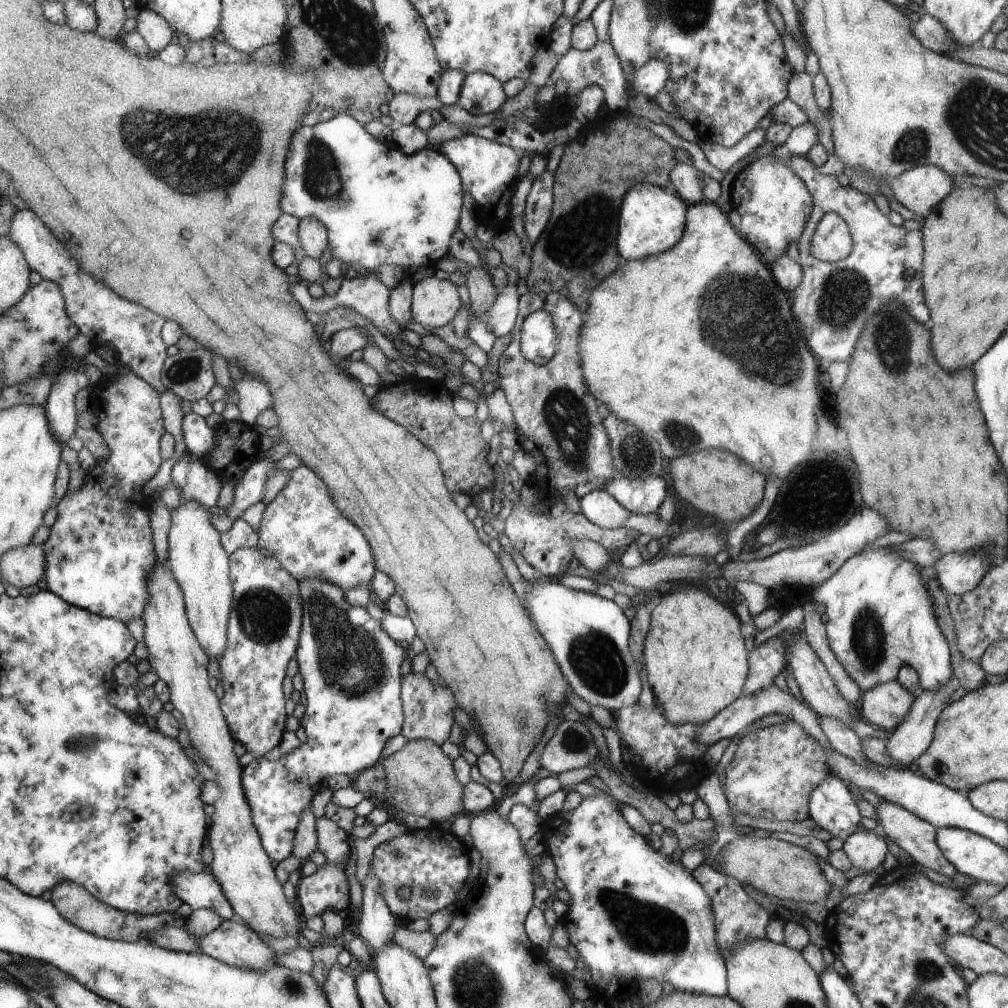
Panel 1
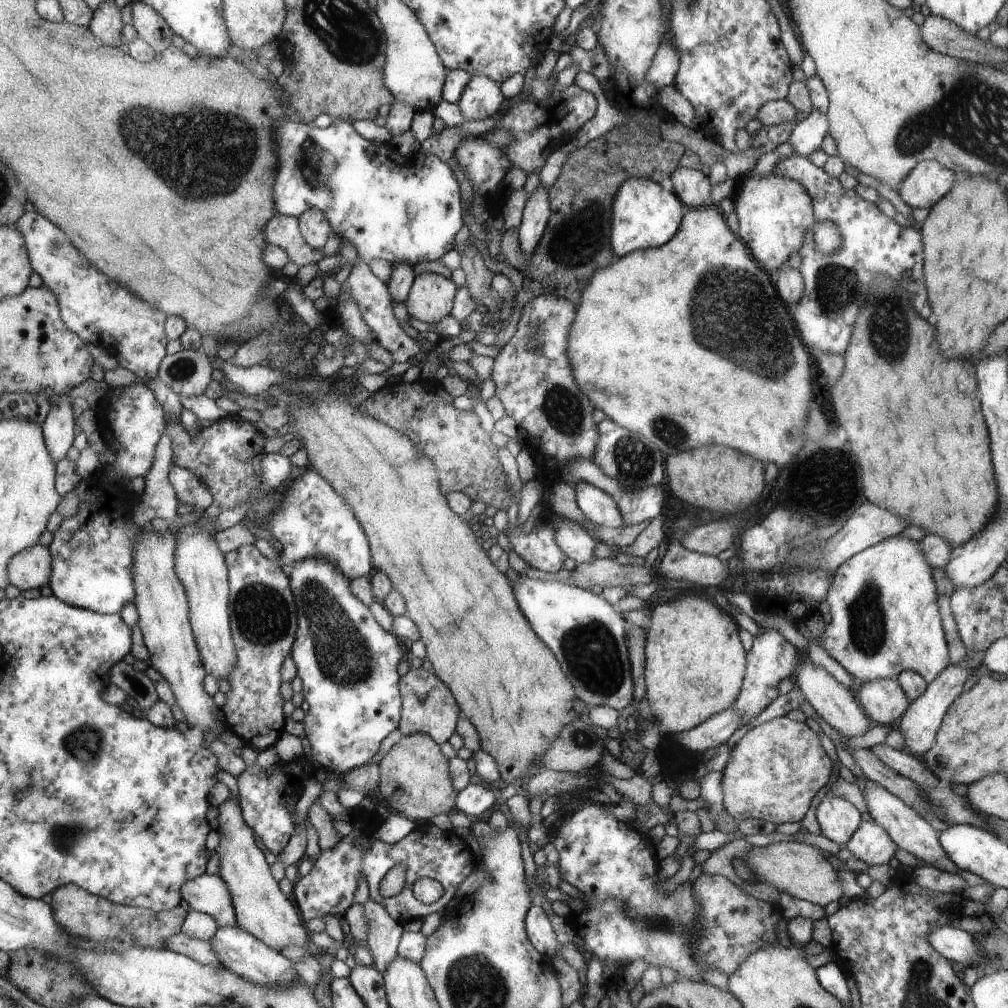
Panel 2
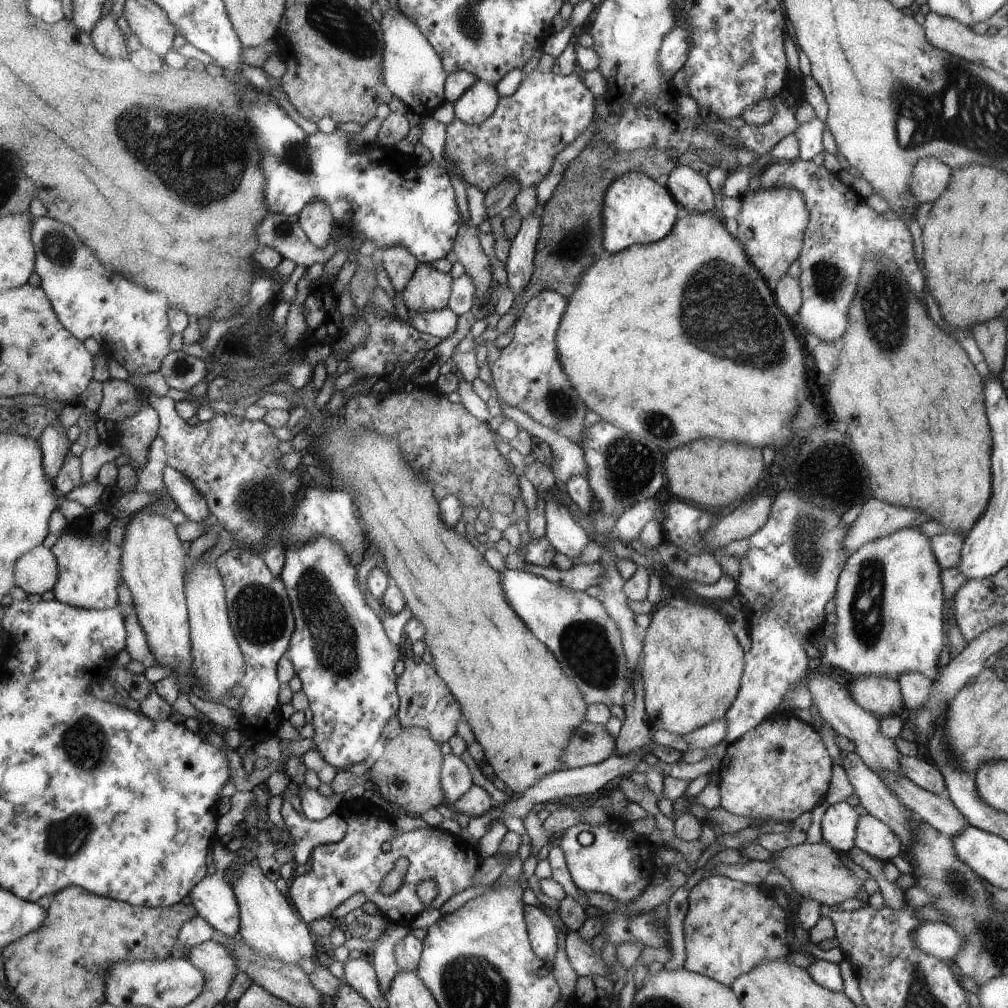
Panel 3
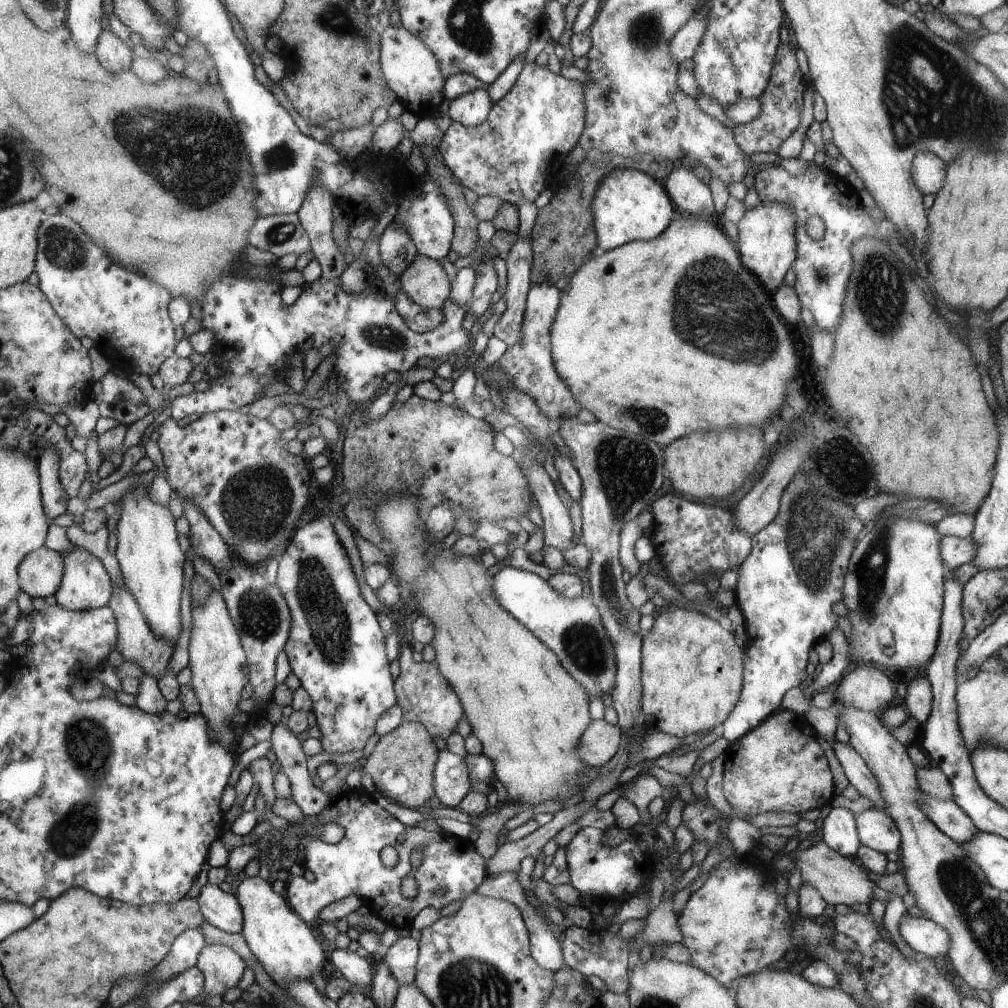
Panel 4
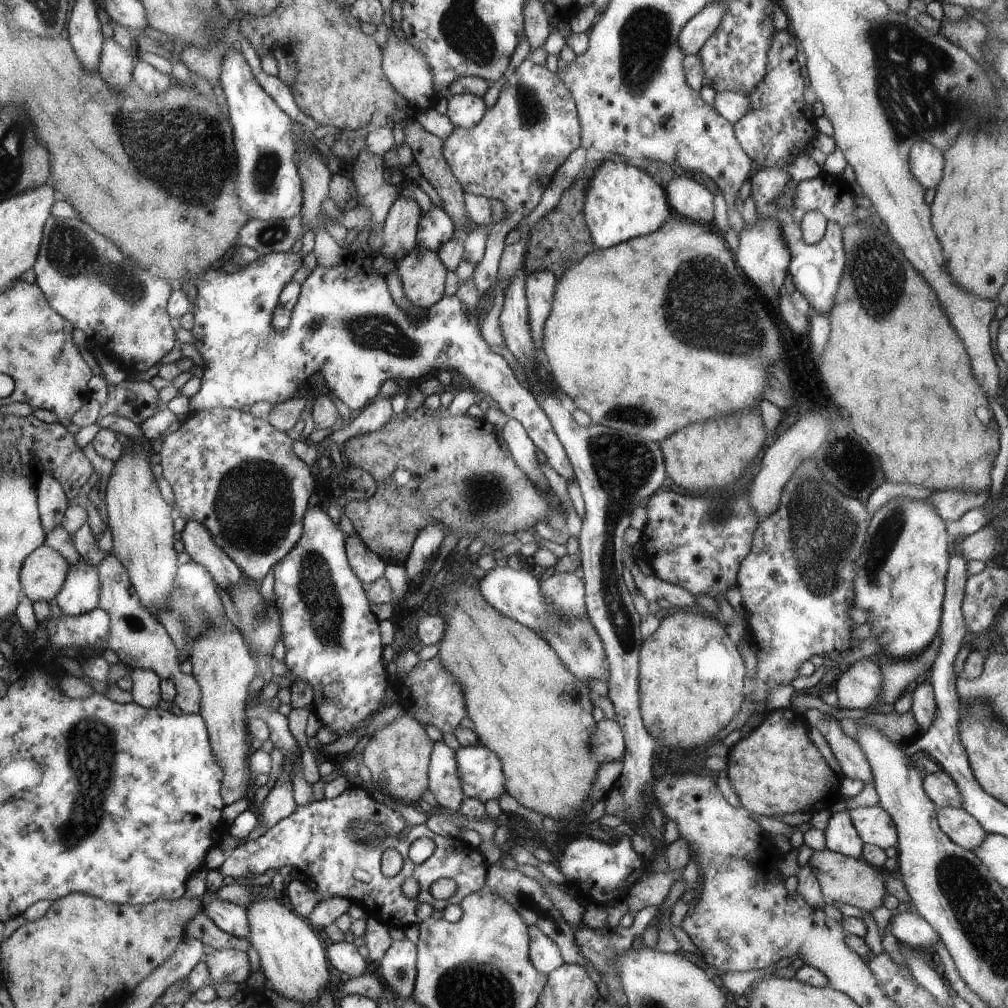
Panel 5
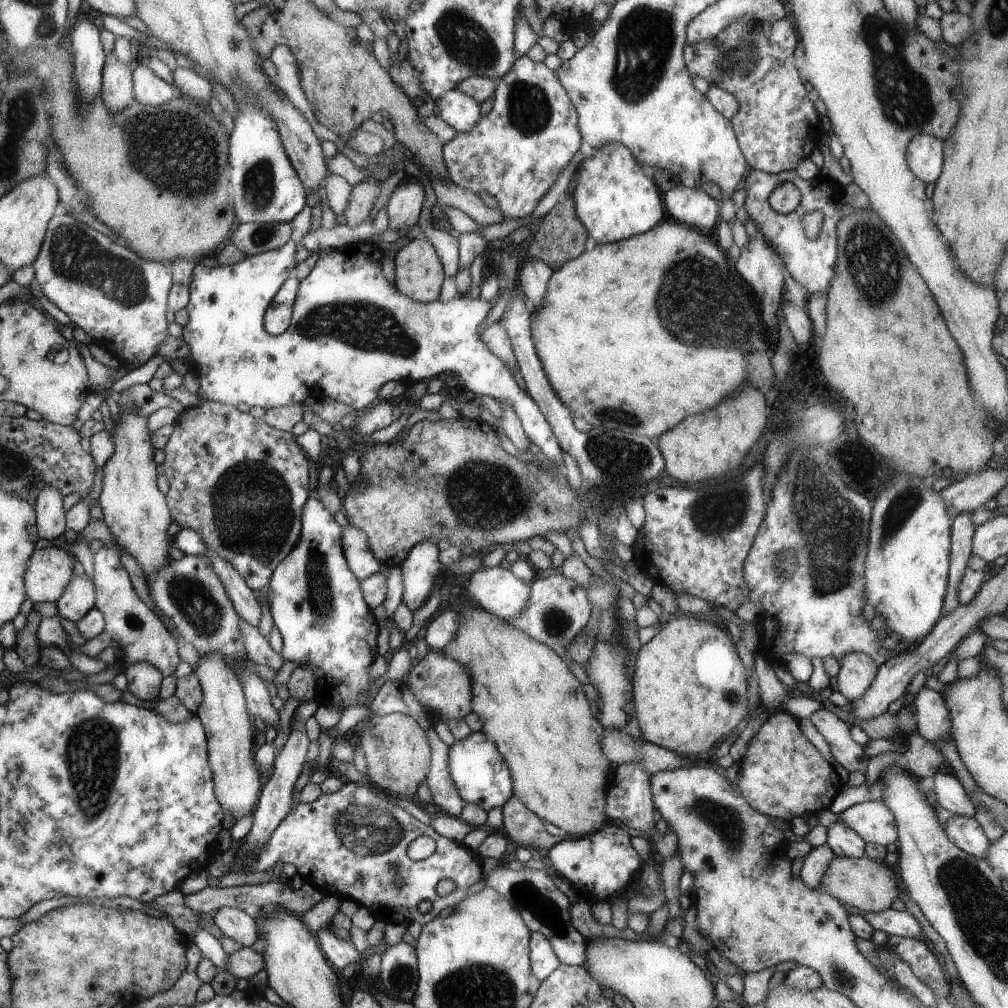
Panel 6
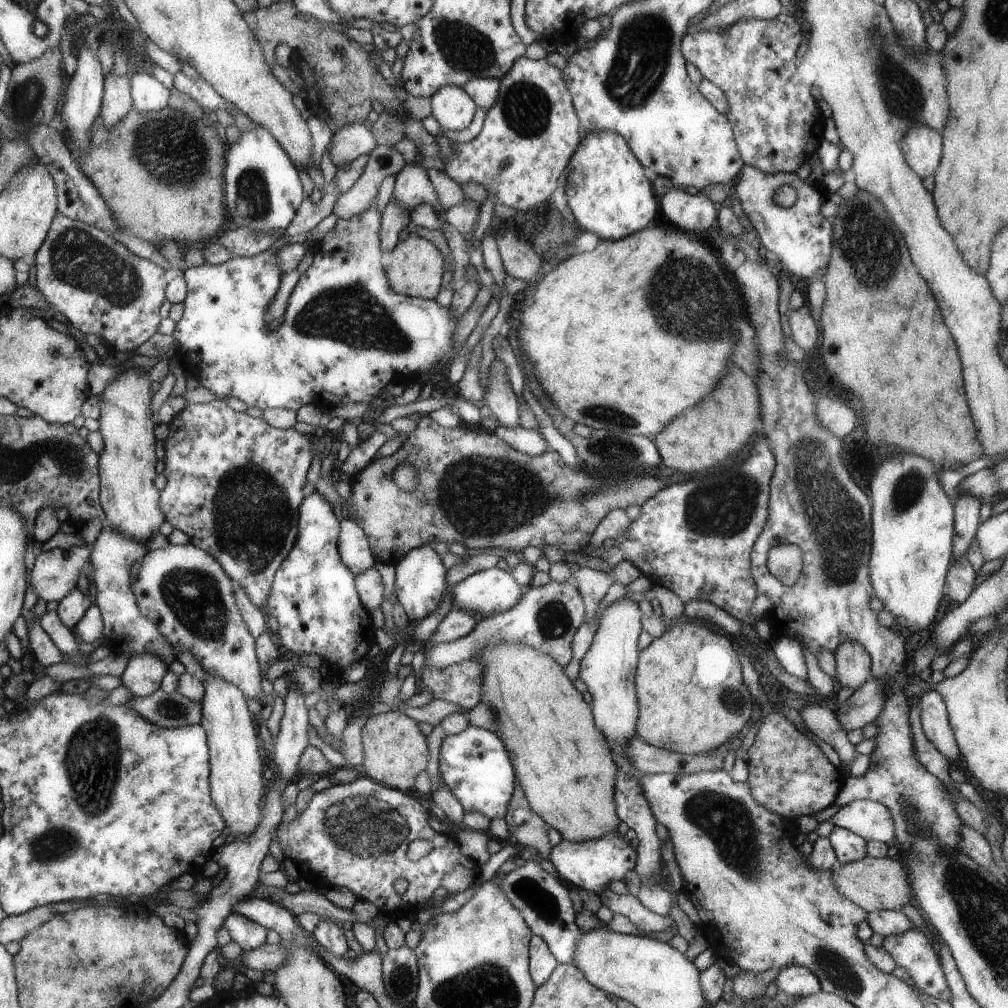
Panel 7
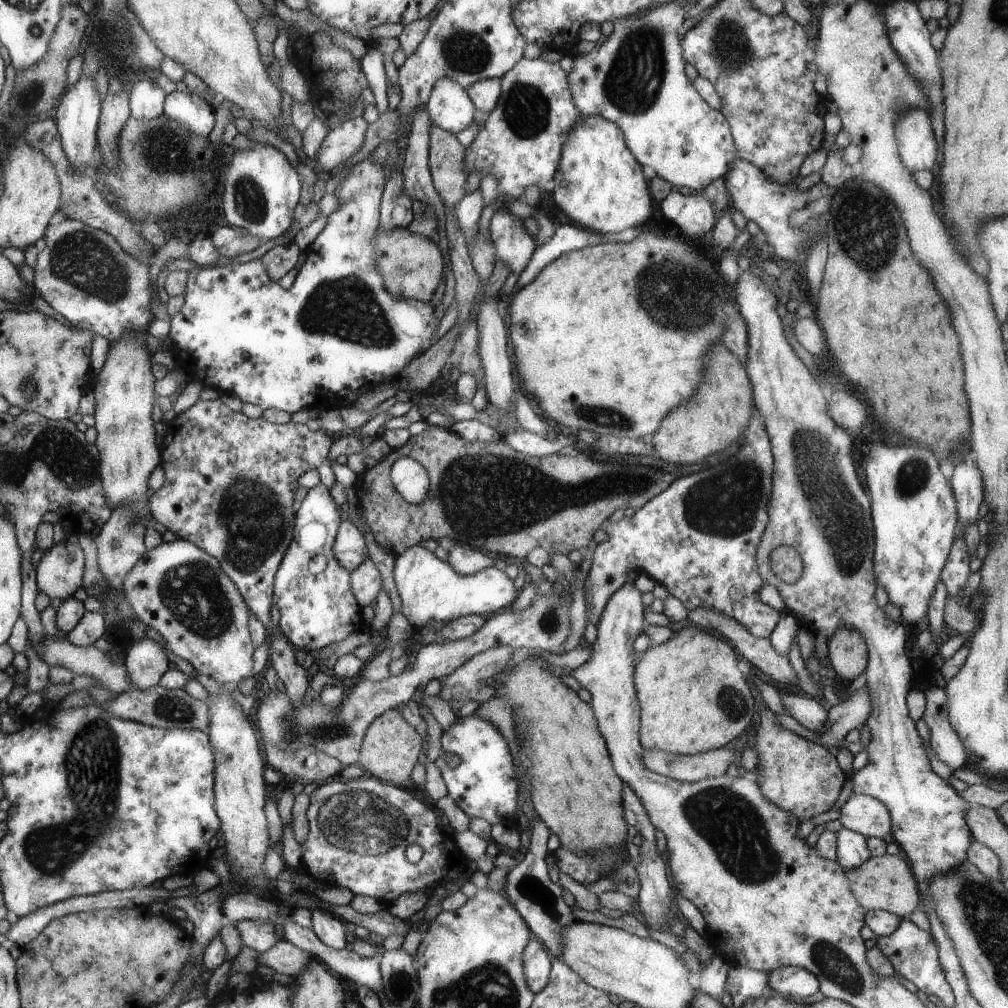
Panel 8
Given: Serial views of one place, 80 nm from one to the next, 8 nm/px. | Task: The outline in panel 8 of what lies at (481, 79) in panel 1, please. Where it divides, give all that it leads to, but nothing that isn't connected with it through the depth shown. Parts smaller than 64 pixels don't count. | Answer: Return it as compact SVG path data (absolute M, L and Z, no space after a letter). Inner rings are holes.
M443 78L433 86L425 107L434 125L456 135L473 123L475 104L472 101L463 86Z

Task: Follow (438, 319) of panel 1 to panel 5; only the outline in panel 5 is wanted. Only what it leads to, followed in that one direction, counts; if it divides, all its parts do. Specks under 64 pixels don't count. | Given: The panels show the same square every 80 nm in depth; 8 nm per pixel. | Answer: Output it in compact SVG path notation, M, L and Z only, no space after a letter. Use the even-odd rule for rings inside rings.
M416 245L395 263L402 290L414 306L427 309L444 298L444 281L448 276L436 251Z

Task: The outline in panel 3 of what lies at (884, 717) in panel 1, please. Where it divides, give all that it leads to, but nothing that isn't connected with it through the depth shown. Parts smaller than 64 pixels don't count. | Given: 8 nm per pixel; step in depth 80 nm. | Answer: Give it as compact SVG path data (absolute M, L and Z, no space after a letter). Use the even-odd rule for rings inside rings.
M858 677L848 684L847 691L858 706L880 719L891 715L904 716L906 713L896 678Z

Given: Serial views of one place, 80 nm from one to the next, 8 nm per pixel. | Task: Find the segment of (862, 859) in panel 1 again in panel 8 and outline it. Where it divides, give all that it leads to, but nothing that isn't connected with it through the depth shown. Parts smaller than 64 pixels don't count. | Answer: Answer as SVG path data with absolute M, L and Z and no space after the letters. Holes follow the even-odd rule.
M862 793L852 794L841 808L838 819L844 829L850 829L867 839L884 839L891 834L891 816L883 802Z

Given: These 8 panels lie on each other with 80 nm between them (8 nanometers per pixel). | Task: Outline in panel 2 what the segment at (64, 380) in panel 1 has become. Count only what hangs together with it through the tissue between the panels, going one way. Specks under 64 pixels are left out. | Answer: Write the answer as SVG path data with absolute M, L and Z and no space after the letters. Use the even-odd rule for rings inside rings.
M69 394L51 398L57 402L51 406L50 412L41 424L47 449L56 464L67 458L66 452L70 450L75 437L76 420L72 413L71 401L68 400Z

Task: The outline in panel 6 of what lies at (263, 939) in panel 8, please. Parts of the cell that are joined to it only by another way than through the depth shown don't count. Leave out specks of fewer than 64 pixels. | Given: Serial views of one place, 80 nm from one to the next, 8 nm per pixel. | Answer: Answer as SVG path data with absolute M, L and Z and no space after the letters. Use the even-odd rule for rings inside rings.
M222 907L214 912L213 920L226 937L243 947L251 947L261 936L256 918L243 910Z

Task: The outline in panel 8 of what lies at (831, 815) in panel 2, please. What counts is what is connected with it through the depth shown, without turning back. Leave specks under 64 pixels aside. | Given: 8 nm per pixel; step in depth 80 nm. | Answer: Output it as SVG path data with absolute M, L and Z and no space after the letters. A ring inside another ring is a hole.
M844 828L837 832L837 861L845 871L857 869L872 856L865 836Z

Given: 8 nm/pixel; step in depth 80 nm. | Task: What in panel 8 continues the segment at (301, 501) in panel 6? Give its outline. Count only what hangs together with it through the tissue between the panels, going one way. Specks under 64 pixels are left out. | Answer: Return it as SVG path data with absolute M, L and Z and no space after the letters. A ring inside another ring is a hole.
M219 398L209 401L198 399L194 406L176 414L167 425L167 432L161 437L161 467L165 472L165 481L149 496L152 522L164 524L178 539L188 539L219 559L223 570L241 590L252 614L267 630L268 665L276 670L293 703L299 705L304 700L306 687L309 685L309 674L296 661L296 650L292 642L287 639L279 624L272 622L270 608L275 598L275 574L294 537L295 513L292 506L294 493L298 488L296 478L302 472L310 470L312 464L322 464L317 467L321 482L326 486L333 486L336 480L328 455L333 441L321 428L310 430L306 424L288 421L286 424L277 425L262 417L248 419L242 412L232 411Z

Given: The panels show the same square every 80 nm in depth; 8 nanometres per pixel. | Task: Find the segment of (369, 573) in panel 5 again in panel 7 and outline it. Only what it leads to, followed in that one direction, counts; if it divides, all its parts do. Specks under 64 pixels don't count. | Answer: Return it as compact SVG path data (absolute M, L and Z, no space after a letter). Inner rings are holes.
M352 519L342 520L338 550L344 564L356 575L366 572L376 562L366 531Z

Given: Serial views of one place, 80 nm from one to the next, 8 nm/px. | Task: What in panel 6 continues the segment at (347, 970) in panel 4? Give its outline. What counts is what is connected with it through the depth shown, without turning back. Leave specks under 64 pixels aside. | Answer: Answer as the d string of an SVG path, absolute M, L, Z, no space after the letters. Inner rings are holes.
M331 925L322 927L316 933L316 938L319 939L319 945L322 947L323 953L327 955L328 962L332 962L332 966L338 970L343 970L353 962L360 965L363 960L354 944L338 937Z

